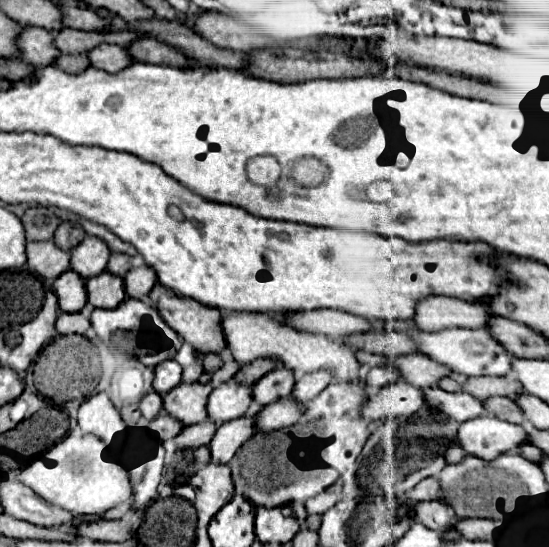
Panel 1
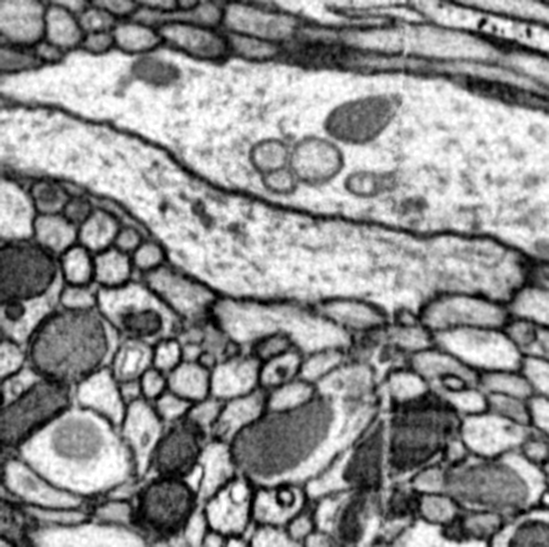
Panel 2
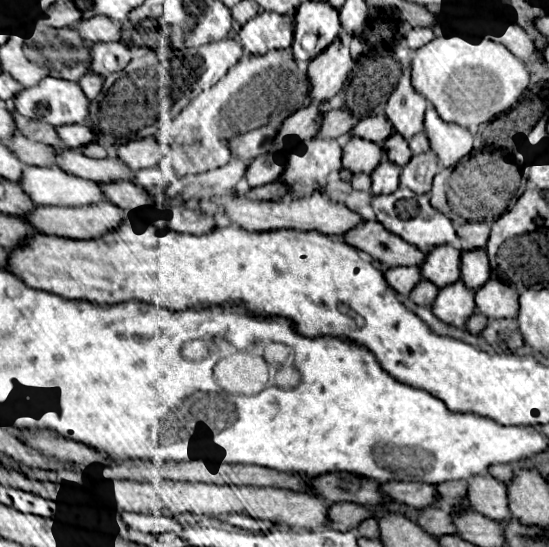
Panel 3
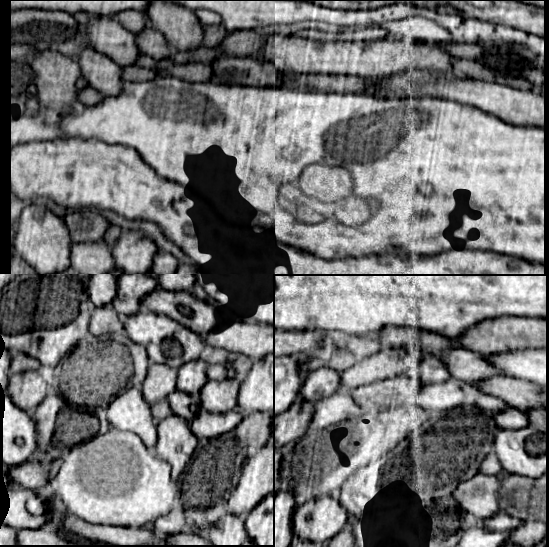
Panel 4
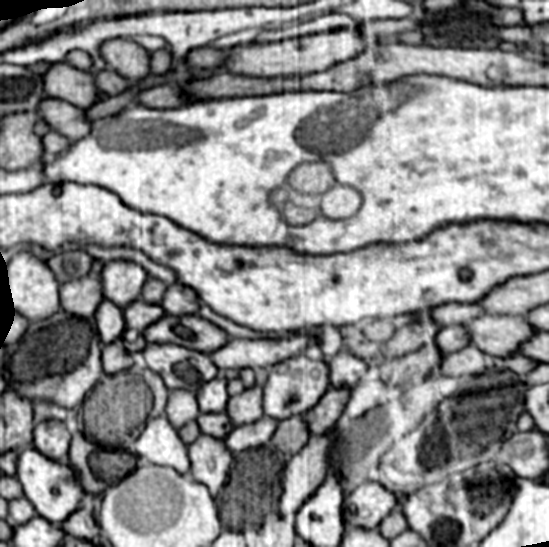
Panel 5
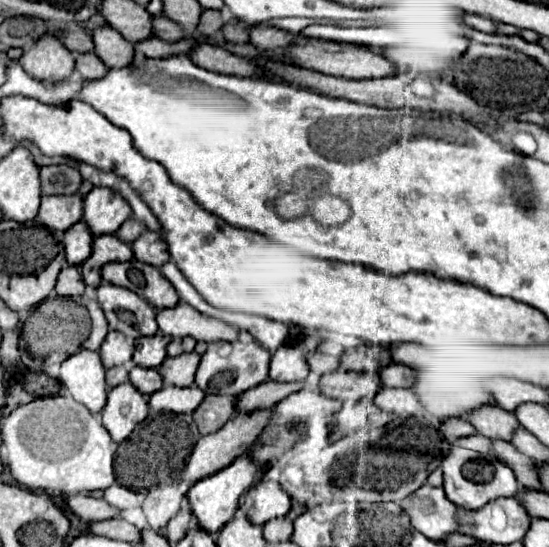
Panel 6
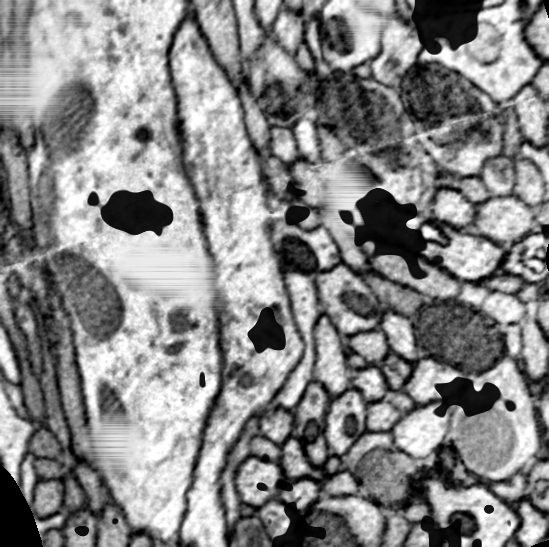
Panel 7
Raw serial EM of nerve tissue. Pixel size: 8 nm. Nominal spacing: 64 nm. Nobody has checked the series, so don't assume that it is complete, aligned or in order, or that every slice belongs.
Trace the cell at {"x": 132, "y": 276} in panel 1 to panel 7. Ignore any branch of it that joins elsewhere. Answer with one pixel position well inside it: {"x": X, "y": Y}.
{"x": 277, "y": 424}

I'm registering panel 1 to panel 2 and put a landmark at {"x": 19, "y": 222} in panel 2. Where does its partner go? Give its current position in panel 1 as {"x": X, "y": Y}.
{"x": 13, "y": 246}

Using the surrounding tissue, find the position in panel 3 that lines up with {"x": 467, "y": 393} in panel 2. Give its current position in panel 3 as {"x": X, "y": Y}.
{"x": 83, "y": 144}

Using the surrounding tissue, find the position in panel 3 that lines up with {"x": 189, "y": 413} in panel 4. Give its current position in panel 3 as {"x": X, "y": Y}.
{"x": 390, "y": 144}

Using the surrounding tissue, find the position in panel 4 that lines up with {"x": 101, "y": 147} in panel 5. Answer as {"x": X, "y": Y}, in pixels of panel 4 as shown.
{"x": 142, "y": 112}

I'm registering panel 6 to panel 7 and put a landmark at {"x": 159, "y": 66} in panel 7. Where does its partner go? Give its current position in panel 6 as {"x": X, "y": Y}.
{"x": 528, "y": 296}

